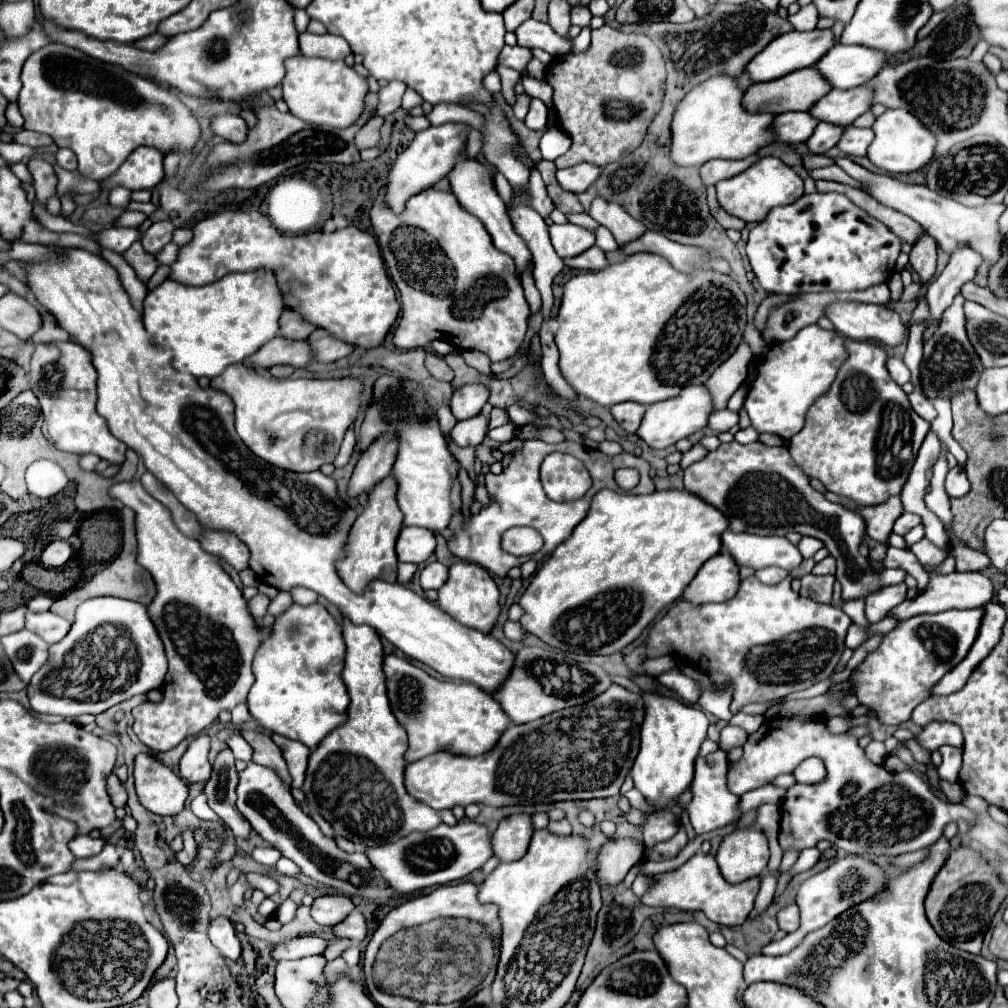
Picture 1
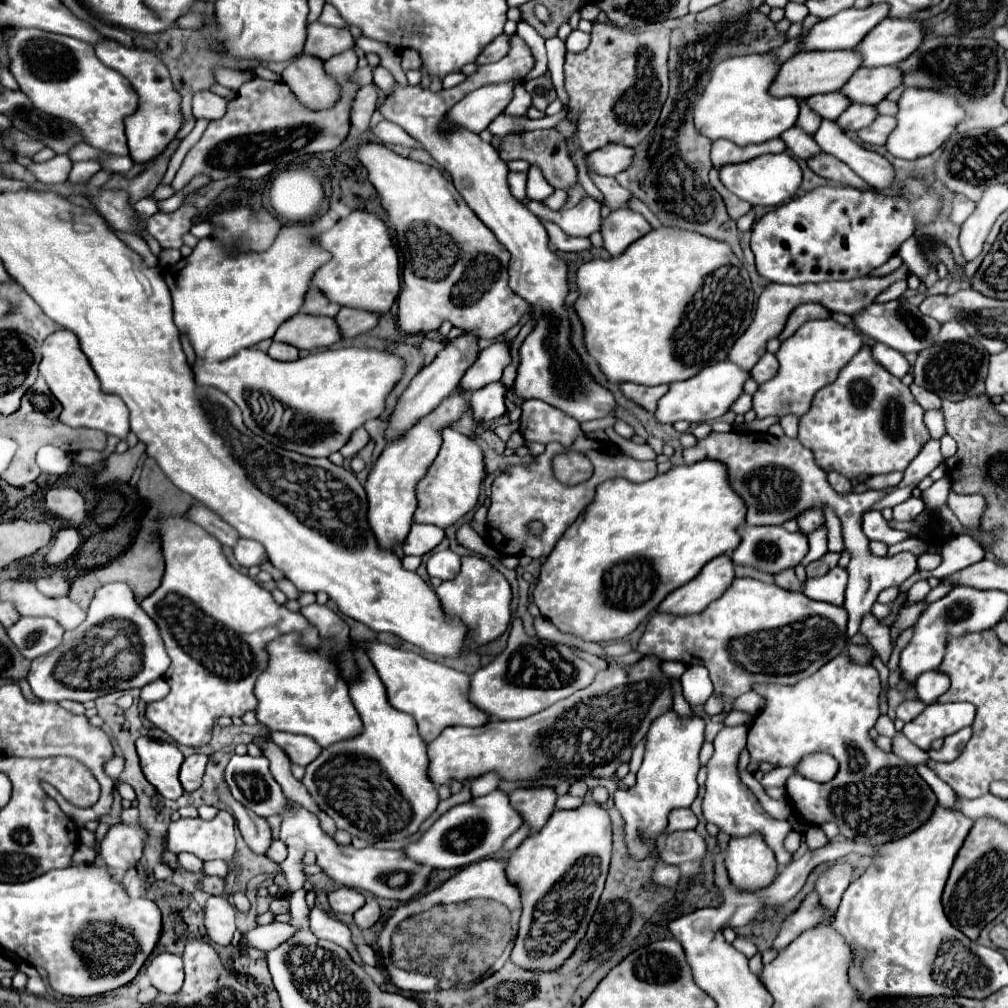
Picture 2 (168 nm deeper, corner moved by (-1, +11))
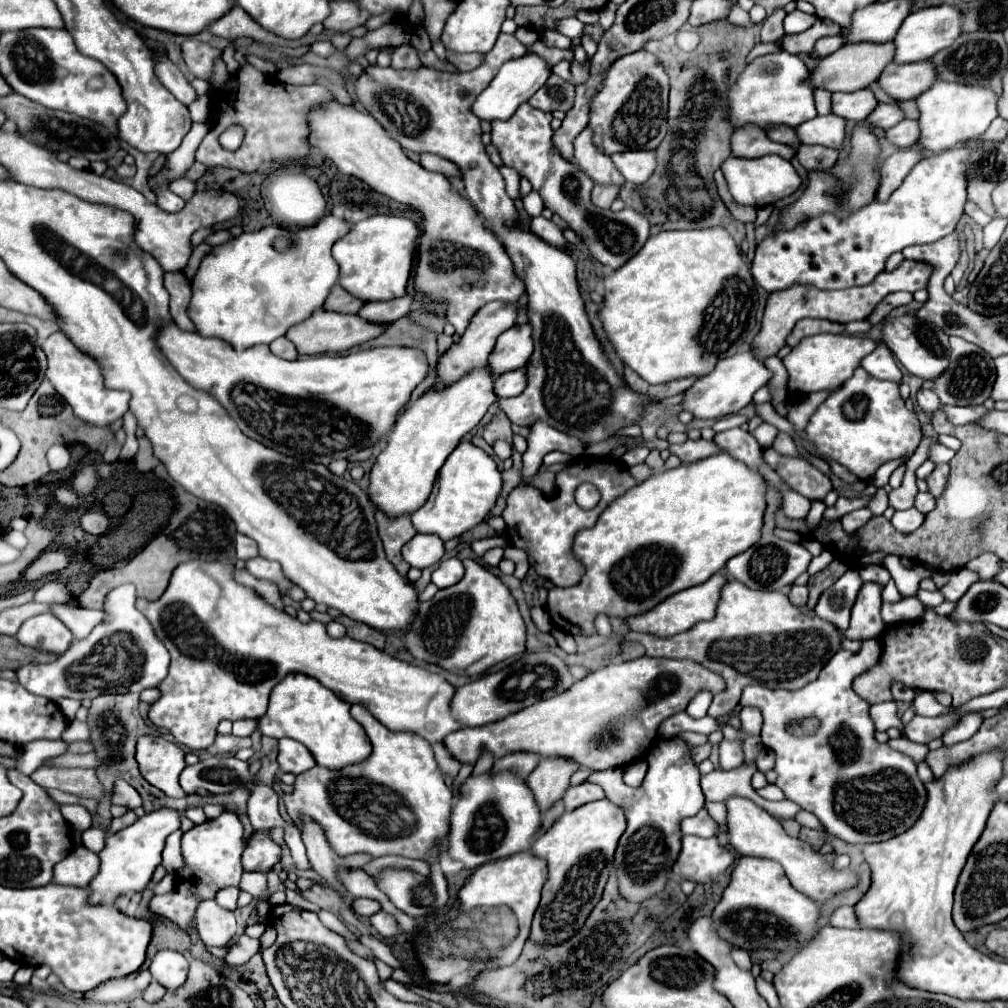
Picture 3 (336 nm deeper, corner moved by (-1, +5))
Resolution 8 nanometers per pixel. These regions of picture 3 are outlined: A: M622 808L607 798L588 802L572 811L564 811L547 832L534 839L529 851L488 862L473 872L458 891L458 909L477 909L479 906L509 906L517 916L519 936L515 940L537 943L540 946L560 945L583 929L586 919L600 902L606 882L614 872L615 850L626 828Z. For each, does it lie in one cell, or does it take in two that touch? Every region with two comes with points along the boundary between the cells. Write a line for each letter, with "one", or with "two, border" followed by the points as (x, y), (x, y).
A: two, border (528, 851), (546, 862), (546, 879), (542, 884), (540, 899), (530, 922), (528, 939)

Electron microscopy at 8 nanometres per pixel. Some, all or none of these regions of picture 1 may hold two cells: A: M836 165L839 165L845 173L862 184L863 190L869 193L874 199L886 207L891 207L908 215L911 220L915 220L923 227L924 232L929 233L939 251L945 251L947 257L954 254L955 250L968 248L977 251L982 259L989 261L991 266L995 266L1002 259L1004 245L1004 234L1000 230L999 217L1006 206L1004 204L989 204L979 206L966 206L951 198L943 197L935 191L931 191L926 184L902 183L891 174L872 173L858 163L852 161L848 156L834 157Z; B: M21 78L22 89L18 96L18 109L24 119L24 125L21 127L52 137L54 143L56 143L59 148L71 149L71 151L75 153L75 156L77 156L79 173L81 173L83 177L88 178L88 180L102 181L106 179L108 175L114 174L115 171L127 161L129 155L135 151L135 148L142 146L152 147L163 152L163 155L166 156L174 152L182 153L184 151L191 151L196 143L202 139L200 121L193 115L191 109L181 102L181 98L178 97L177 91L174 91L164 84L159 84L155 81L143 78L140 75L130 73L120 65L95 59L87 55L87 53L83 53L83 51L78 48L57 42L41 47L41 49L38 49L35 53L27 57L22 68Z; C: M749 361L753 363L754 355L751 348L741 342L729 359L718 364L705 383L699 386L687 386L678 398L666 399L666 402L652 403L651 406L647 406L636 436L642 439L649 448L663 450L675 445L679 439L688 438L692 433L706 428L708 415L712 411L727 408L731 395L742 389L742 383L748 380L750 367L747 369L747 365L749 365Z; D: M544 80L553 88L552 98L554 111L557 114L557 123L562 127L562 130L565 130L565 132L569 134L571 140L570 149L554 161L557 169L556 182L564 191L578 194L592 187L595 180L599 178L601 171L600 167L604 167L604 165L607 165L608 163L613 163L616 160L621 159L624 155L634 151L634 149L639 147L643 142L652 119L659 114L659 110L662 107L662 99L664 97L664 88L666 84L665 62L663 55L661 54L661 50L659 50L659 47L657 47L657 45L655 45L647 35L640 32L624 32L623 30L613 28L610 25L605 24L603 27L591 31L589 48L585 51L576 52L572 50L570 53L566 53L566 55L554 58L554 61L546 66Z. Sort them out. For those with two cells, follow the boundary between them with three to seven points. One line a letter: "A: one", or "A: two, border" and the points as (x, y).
A: one
B: one
C: two, border (702, 383), (711, 397), (711, 408), (713, 410)
D: two, border (599, 168), (592, 163), (581, 162), (557, 170)

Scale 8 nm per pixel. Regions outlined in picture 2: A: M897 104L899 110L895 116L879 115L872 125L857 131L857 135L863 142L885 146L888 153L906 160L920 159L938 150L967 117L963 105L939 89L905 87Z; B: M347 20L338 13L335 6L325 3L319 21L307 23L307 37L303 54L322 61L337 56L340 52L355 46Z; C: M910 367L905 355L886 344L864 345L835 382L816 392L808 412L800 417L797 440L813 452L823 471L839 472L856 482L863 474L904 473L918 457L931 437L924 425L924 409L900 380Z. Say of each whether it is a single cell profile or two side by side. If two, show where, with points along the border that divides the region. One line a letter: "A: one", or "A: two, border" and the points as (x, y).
A: two, border (895, 116), (896, 125), (887, 137), (885, 145)
B: two, border (318, 21), (328, 25), (347, 26)
C: two, border (871, 348), (871, 356), (900, 378)

